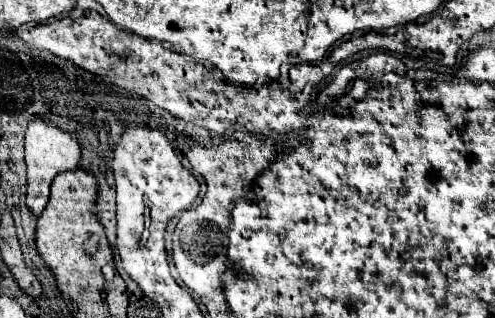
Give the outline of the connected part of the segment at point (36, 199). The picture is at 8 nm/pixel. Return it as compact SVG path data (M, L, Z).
M35 118L25 132L25 162L27 162L27 208L31 210L31 214L37 218L47 200L49 200L49 186L53 182L53 178L59 172L65 170L75 170L81 158L81 148L79 142L69 134L59 130L55 124L45 122L41 118Z

